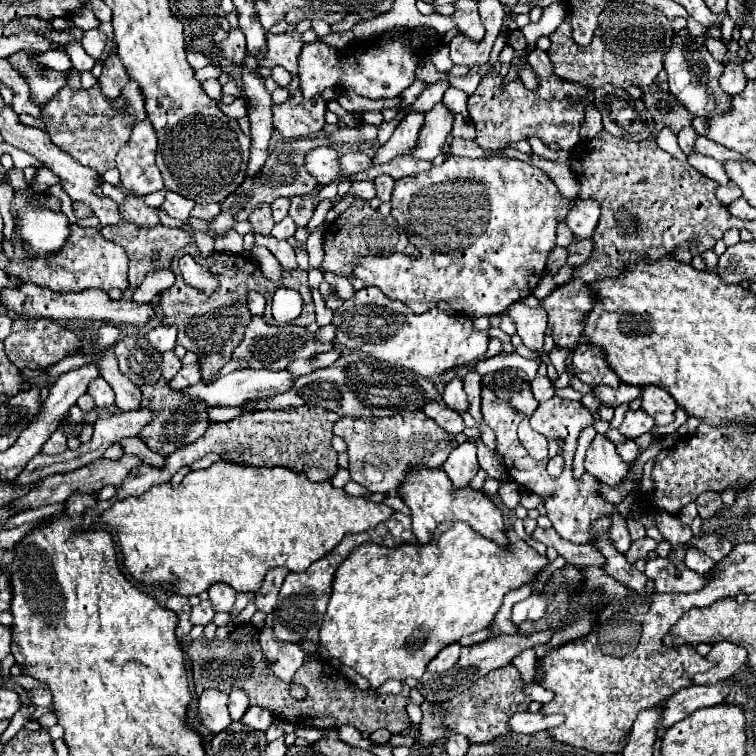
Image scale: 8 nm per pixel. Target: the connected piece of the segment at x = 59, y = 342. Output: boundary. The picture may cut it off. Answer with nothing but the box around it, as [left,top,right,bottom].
[4,318,82,368]

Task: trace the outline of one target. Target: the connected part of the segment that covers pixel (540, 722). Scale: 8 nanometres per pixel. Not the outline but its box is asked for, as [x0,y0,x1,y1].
[508,712,564,734]

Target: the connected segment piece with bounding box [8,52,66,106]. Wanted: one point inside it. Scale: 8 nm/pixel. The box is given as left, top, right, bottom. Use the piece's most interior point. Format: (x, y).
(44, 82)

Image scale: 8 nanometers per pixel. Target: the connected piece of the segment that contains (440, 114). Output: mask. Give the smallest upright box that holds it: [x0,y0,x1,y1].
[410,102,452,160]

